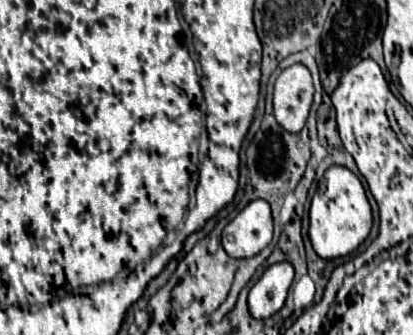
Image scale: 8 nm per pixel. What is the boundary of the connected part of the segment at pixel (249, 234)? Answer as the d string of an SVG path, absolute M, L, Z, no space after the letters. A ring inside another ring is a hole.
M265 200L247 204L223 230L223 248L231 258L249 258L273 238L271 208Z

